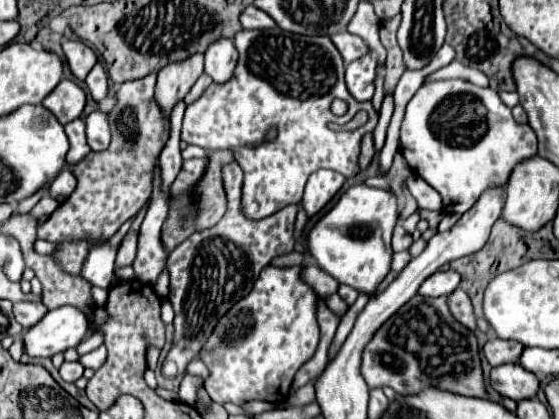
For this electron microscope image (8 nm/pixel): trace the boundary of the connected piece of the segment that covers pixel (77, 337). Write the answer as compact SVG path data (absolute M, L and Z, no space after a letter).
M75 306L49 310L33 328L23 334L25 354L31 358L53 358L67 348L75 348L89 328L87 316Z

